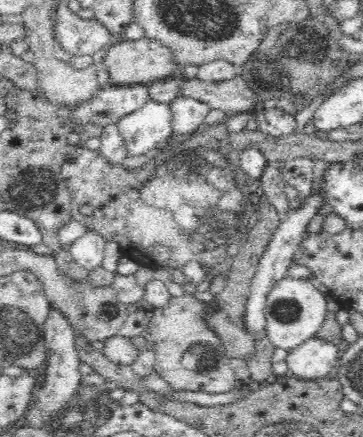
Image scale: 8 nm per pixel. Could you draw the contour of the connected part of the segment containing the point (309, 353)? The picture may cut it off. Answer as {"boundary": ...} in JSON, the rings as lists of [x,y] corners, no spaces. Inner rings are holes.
{"boundary":[[[314,336],[288,352],[288,373],[304,380],[331,377],[340,364],[338,354],[337,344]]]}

